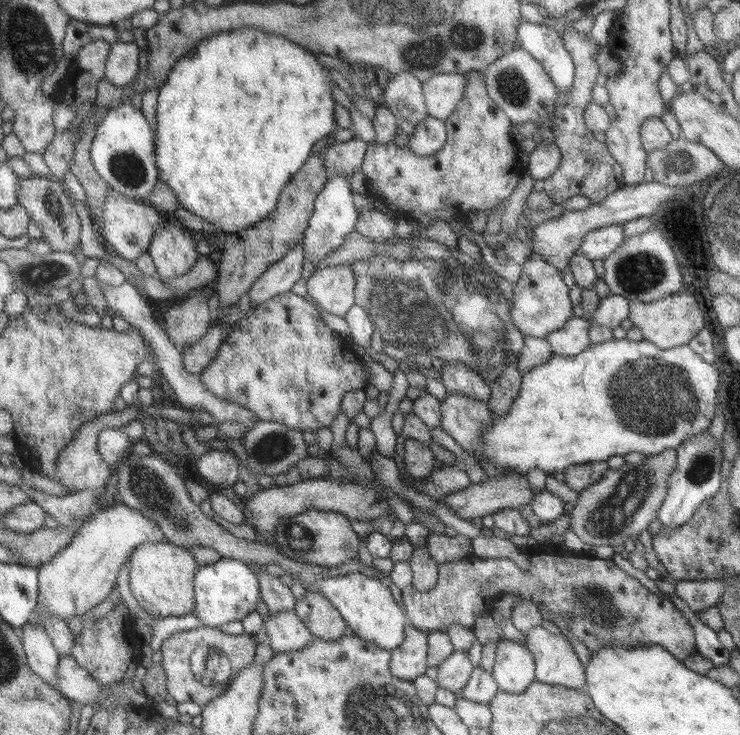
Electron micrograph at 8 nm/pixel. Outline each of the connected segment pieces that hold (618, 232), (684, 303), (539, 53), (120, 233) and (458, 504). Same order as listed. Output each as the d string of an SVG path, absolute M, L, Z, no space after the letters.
M622 224L606 225L588 232L580 244L579 252L591 261L594 259L603 261L622 244L625 238Z
M684 291L666 295L649 303L632 301L628 318L632 321L634 328L642 331L644 339L653 342L662 350L687 345L697 336L698 330L704 328L706 324L698 300L691 293Z
M529 21L520 22L518 45L542 64L562 94L572 88L576 77L575 65L571 52L564 47L561 29Z
M109 187L106 199L99 210L102 211L104 238L113 247L113 252L126 260L135 261L138 256L142 256L146 250L149 250L154 234L162 225L162 216L158 210L144 204L142 200L122 194L112 187Z
M504 471L502 474L504 476L500 476L500 478L489 478L486 482L472 484L467 489L454 491L441 500L446 506L450 506L450 510L454 514L468 521L488 514L493 515L502 509L520 509L534 500L536 493L531 490L526 476L509 471Z

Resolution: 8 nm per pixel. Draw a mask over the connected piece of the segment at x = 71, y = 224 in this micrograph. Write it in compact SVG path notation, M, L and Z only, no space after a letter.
M36 175L20 178L18 190L19 205L30 215L40 228L42 238L54 251L72 253L80 244L80 218L76 214L73 199L66 195L60 181Z

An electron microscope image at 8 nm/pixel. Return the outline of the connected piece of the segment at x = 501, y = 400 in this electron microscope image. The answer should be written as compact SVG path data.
M514 362L506 366L505 372L491 384L493 394L489 405L494 416L503 416L510 409L513 399L520 390L522 378L523 374Z

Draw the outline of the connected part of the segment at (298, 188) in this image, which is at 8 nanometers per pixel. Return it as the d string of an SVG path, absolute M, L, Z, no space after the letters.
M324 150L314 153L298 170L297 174L282 190L275 210L260 223L234 234L228 234L226 246L222 250L222 260L218 262L218 276L215 280L215 291L219 296L218 316L215 320L225 321L224 307L238 302L242 294L249 292L254 281L270 266L280 260L288 250L304 238L304 230L314 211L318 193L326 184L324 169Z

